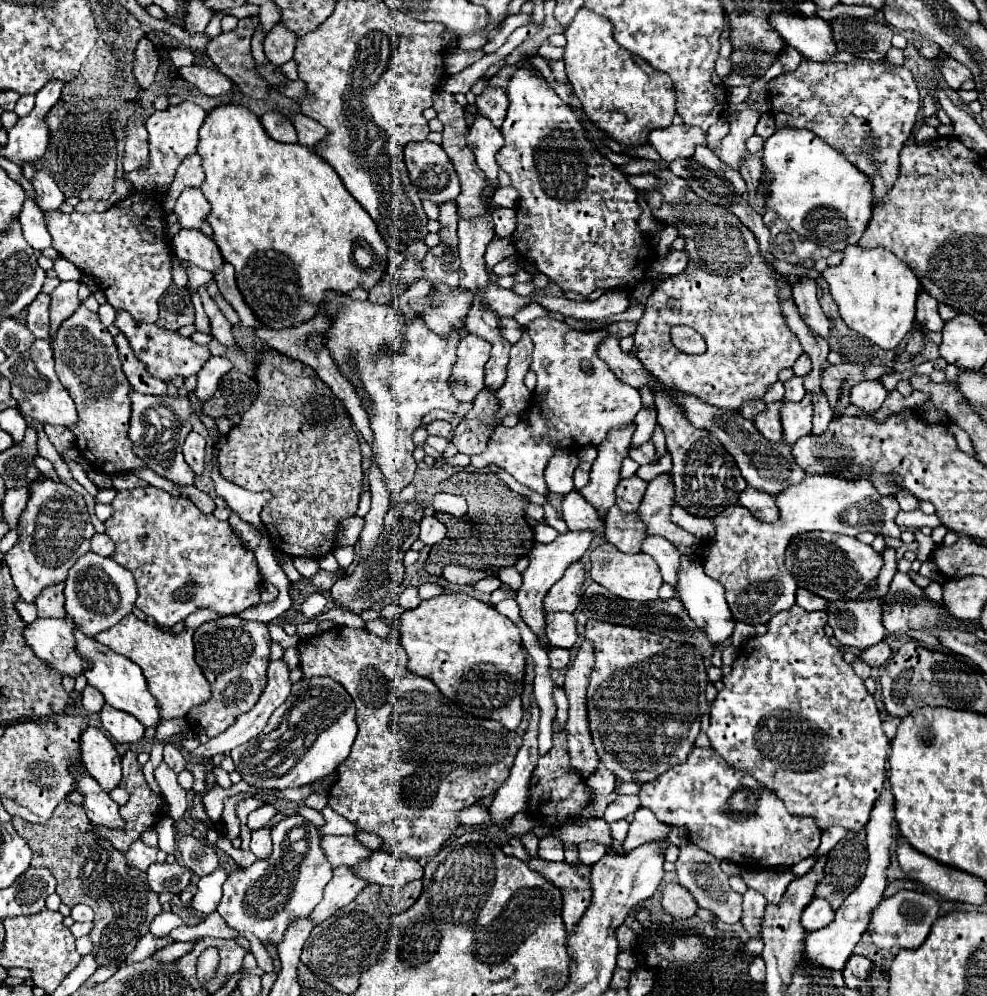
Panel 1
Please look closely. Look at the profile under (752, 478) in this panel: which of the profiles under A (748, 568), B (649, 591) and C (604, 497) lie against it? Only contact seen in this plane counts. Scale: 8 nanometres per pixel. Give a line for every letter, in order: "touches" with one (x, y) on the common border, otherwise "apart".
A: touches (789, 486)
B: apart
C: apart

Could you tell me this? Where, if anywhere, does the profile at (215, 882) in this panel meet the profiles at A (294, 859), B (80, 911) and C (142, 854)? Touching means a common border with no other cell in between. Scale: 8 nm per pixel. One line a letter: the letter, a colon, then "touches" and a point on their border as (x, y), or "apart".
A: touches (222, 892)
B: apart
C: apart

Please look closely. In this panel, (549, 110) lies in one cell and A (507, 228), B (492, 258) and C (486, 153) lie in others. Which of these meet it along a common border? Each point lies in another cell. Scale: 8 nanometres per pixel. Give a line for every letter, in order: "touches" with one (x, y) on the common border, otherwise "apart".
A: touches (516, 223)
B: touches (514, 246)
C: touches (499, 149)

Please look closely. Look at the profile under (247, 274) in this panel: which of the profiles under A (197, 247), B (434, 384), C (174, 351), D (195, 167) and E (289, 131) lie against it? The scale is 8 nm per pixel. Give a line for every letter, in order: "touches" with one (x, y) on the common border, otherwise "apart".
A: touches (219, 250)
B: touches (330, 290)
C: apart
D: touches (202, 169)
E: touches (272, 137)

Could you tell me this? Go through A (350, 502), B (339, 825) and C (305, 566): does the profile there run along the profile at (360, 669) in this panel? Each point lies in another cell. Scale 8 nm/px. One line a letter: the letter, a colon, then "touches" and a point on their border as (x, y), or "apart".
A: apart
B: touches (343, 817)
C: apart

